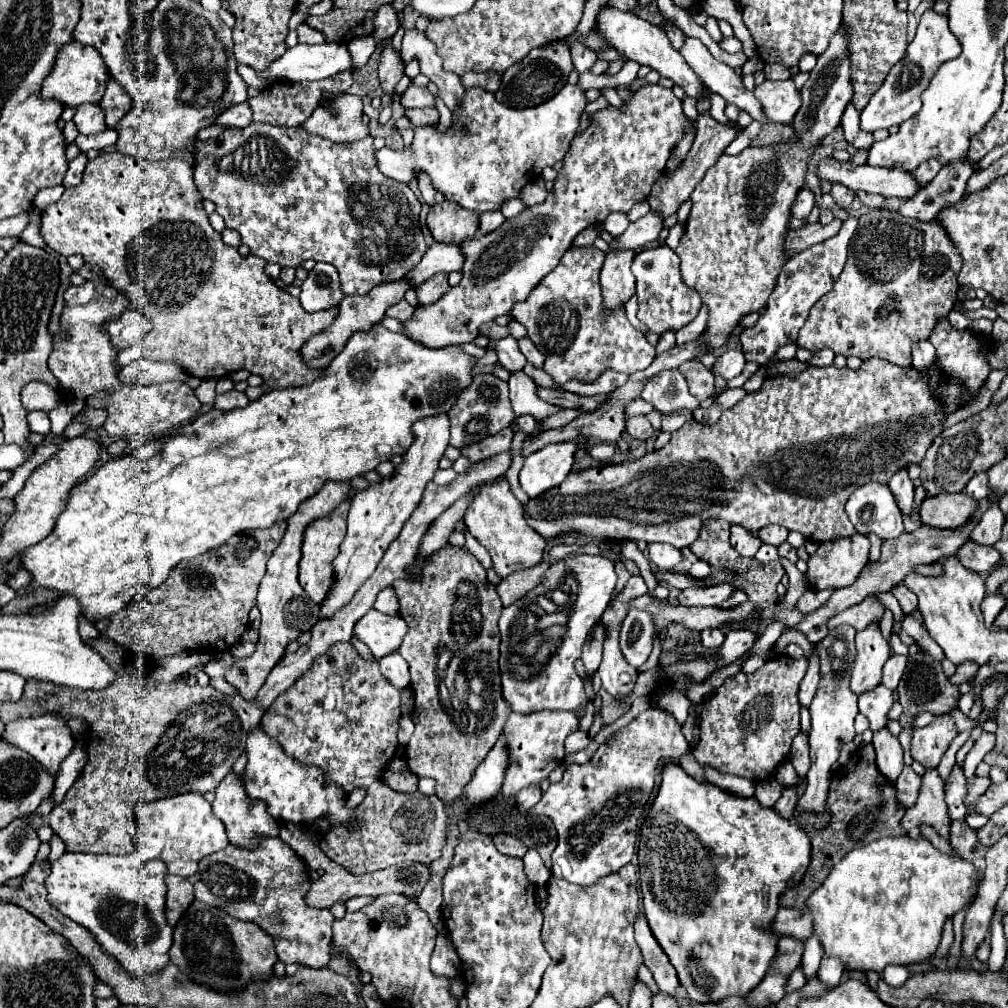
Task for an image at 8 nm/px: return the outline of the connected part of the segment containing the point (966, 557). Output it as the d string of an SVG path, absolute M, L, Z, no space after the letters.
M967 541L959 551L957 551L959 561L973 569L973 571L981 571L987 573L993 569L993 565L999 561L999 551L995 547L989 545L975 545L973 541Z

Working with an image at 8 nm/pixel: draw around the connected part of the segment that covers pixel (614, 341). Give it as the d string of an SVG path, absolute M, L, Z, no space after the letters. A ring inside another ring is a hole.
M597 247L567 249L561 263L531 291L531 297L511 309L535 347L545 355L543 369L559 387L571 379L593 383L607 369L631 375L647 369L655 359L655 347L647 343L643 331L629 323L625 305L619 305L619 309L603 309L599 283L603 261L605 253Z

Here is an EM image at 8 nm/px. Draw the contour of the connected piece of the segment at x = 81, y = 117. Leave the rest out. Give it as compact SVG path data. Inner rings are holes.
M79 105L75 107L75 117L73 117L79 133L83 135L95 135L107 129L105 125L105 117L103 117L103 109L99 105Z

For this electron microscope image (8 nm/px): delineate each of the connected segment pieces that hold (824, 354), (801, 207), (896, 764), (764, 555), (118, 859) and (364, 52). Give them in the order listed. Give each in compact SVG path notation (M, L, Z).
M823 349L819 353L813 355L813 359L809 359L809 365L815 365L815 367L827 367L831 365L835 359L835 353L831 349Z
M805 187L805 189L801 189L801 191L799 191L797 201L795 201L795 205L793 205L791 213L793 213L793 217L797 217L797 219L807 217L807 215L811 213L813 205L815 205L815 193L813 193L811 189L807 189L807 187Z
M881 727L873 735L873 745L877 753L877 767L889 779L895 781L903 769L903 747L899 737L895 737L889 727Z
M761 545L761 549L757 551L755 559L759 563L769 563L769 561L781 561L781 555L777 551L777 547L772 545Z
M67 851L51 863L51 873L45 879L47 901L75 923L87 927L123 969L145 977L167 965L173 943L173 929L165 921L165 875L167 867L159 859L137 863L131 861L131 855Z
M372 36L355 37L355 39L347 41L347 49L355 61L355 69L366 65L376 48L377 44Z

